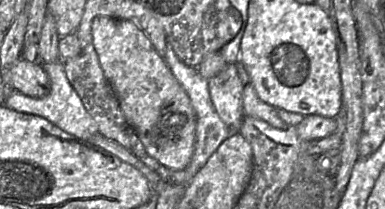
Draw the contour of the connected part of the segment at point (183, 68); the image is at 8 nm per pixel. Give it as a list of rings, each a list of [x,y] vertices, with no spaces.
[[[167,42],[165,56],[162,58],[175,79],[185,90],[196,116],[195,146],[191,162],[186,169],[180,172],[172,171],[168,174],[168,183],[188,185],[221,143],[238,133],[239,130],[231,129],[219,118],[211,102],[208,80],[198,72],[196,67],[188,66],[179,60]]]

